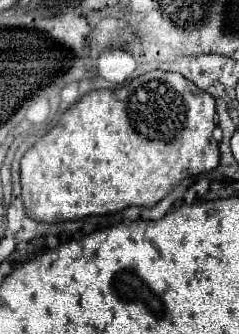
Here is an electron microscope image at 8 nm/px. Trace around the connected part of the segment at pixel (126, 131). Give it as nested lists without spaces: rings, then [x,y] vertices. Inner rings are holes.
[[[149,71],[143,73],[135,79],[131,79],[129,83],[125,83],[119,89],[93,89],[87,95],[83,95],[77,103],[73,103],[59,119],[59,123],[47,133],[43,135],[21,159],[21,189],[23,189],[23,203],[25,203],[25,211],[39,221],[47,221],[47,223],[57,223],[57,221],[71,221],[71,219],[81,219],[85,215],[107,215],[107,213],[115,213],[121,211],[129,205],[143,205],[143,207],[153,207],[155,203],[159,203],[165,195],[171,193],[171,189],[187,175],[199,175],[205,171],[211,171],[219,165],[219,147],[217,141],[213,139],[213,129],[215,129],[215,99],[211,99],[211,95],[203,89],[197,89],[187,77],[173,73],[173,71]]]

